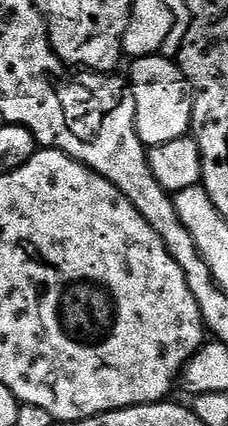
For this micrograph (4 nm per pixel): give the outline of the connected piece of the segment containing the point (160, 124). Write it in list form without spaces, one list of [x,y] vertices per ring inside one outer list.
[[[161,55],[138,57],[131,64],[132,70],[126,73],[126,77],[134,95],[138,139],[142,139],[145,147],[151,147],[189,136],[194,94],[179,64],[173,58]]]

